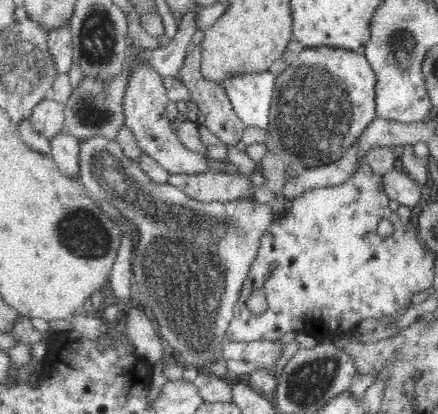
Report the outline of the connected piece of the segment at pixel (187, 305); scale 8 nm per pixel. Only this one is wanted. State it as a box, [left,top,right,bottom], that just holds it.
[79,136,274,370]

